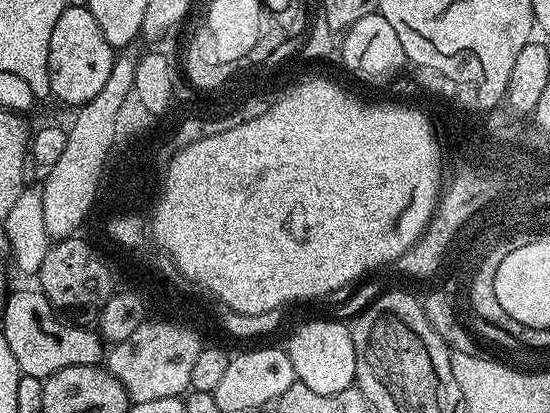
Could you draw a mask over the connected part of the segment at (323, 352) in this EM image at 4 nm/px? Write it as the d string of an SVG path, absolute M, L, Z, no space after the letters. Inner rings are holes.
M315 319L312 323L303 323L285 343L289 361L293 361L295 378L298 382L309 385L313 393L341 393L356 386L355 370L357 357L353 349L351 328L345 322L334 323L331 319Z

